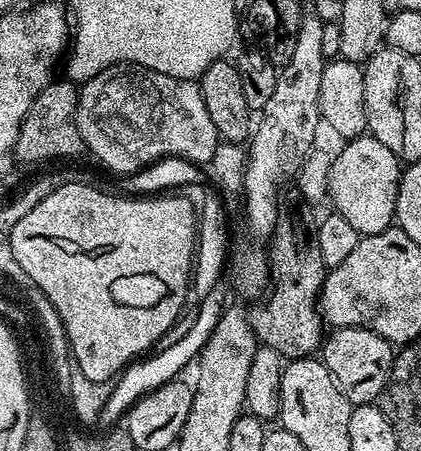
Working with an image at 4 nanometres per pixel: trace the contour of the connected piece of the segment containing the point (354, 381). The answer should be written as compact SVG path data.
M342 326L334 329L319 349L319 361L331 372L335 384L354 406L367 406L386 393L395 355L394 347L383 336L364 326Z

